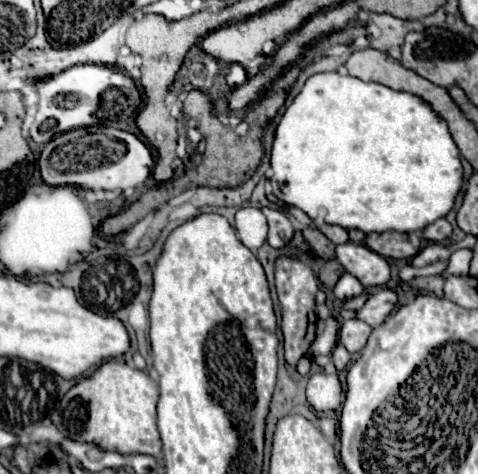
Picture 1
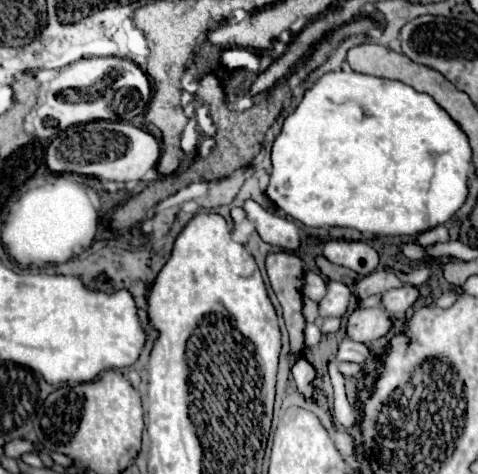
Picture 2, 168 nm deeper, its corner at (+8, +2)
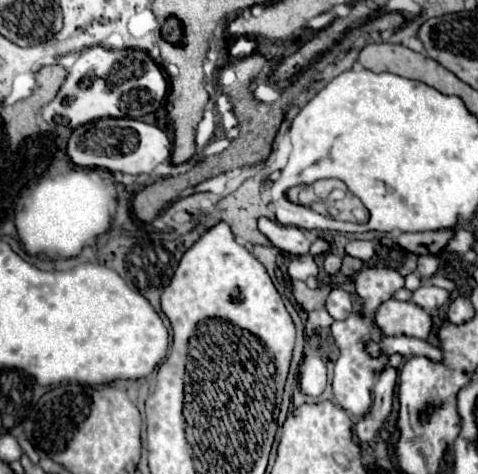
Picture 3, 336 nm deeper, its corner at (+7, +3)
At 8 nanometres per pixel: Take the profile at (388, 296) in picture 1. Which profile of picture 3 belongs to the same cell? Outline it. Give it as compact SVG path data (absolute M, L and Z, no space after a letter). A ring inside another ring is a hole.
M421 285L419 289L415 289L411 293L411 303L419 305L425 311L433 311L433 309L441 307L447 299L449 299L449 291L439 289L439 287L431 287L431 285Z

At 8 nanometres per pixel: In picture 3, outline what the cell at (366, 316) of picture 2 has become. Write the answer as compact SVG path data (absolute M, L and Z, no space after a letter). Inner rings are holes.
M389 299L379 305L373 315L373 323L379 331L387 335L407 335L417 339L427 339L431 331L431 317L413 303L401 303Z

